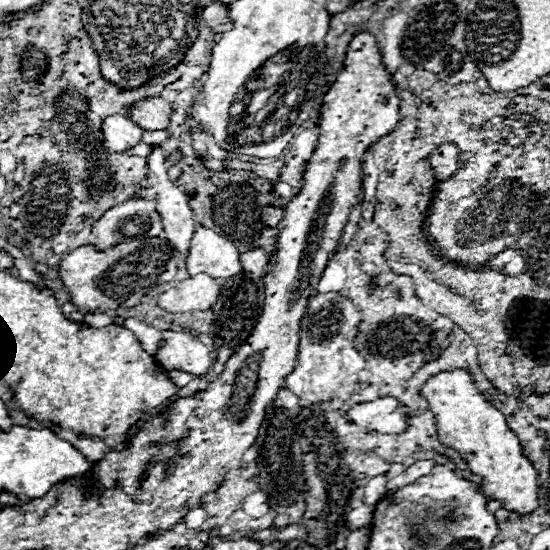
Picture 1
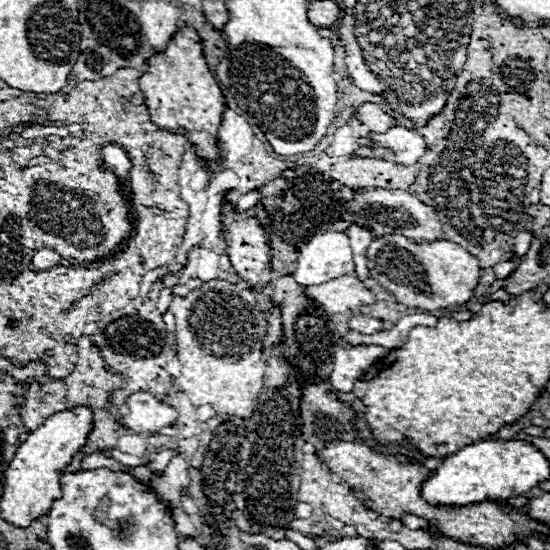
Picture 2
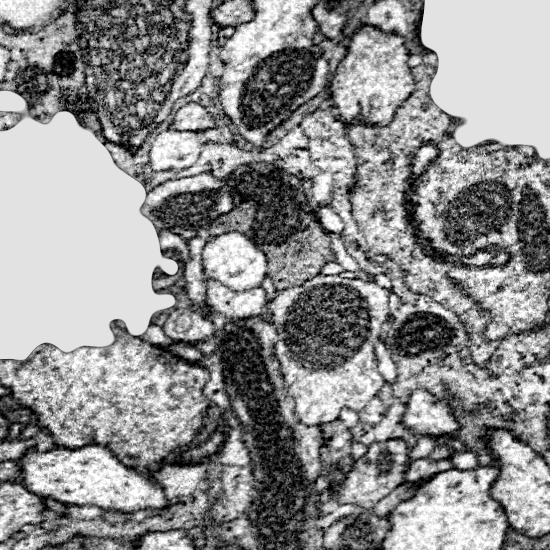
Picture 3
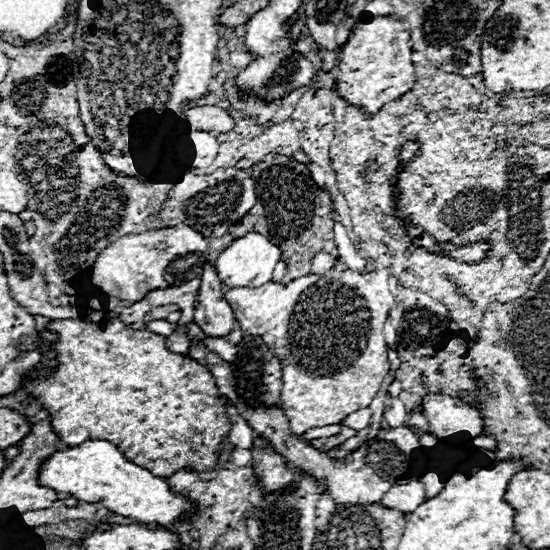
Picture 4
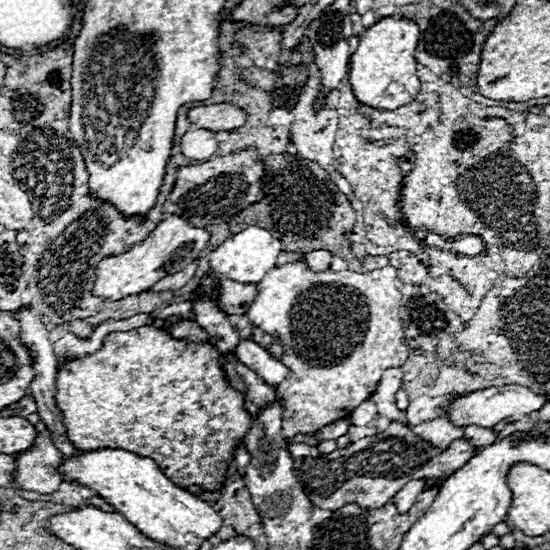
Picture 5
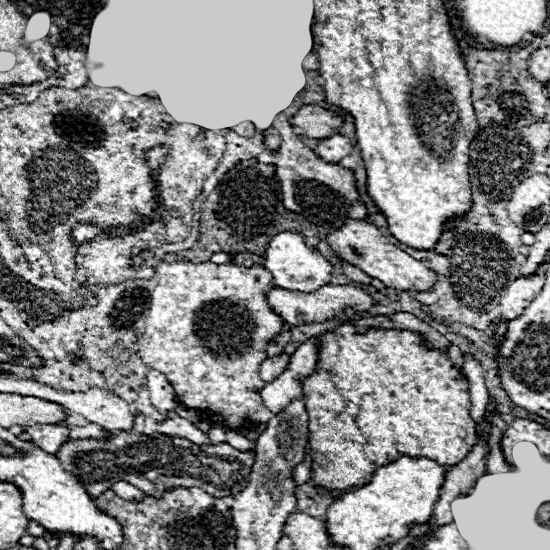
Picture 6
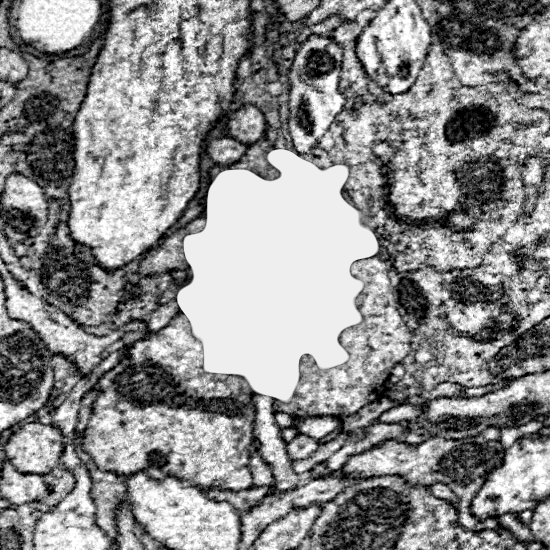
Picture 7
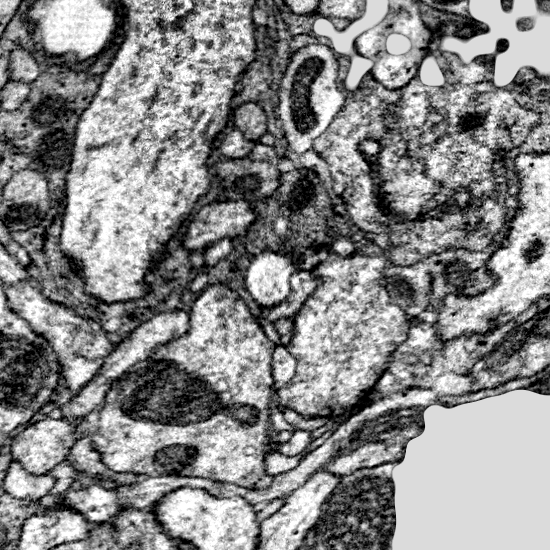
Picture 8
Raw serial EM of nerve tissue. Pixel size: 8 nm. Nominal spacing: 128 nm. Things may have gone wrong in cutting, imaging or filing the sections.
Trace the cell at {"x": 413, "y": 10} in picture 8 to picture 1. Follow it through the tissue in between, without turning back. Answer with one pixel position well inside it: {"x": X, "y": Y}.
{"x": 165, "y": 471}

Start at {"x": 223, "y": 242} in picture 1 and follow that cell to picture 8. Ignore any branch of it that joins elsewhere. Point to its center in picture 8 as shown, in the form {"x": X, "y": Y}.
{"x": 268, "y": 281}

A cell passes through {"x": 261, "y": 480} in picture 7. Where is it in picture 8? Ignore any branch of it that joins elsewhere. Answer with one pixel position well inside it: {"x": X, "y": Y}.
{"x": 277, "y": 463}

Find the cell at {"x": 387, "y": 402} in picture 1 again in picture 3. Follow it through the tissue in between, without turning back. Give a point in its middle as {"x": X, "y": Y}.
{"x": 426, "y": 415}

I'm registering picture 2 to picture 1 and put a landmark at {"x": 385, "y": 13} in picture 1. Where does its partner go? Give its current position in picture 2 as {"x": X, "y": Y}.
{"x": 164, "y": 13}

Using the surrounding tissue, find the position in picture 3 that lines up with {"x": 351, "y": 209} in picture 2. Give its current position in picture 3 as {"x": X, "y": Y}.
{"x": 198, "y": 209}

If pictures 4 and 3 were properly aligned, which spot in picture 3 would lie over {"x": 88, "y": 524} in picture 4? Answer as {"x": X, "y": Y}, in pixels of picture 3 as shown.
{"x": 90, "y": 528}

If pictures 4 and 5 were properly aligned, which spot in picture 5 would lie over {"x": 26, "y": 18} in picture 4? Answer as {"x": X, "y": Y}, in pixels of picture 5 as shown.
{"x": 20, "y": 23}

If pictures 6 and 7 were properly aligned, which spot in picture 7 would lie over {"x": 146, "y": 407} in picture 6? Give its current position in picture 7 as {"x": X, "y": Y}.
{"x": 403, "y": 407}

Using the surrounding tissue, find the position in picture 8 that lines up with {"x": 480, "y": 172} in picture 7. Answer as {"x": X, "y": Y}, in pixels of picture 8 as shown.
{"x": 485, "y": 173}

